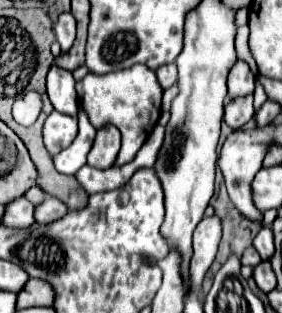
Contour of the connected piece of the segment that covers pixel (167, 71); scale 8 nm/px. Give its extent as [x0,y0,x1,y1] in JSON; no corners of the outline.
[155,63,177,89]

